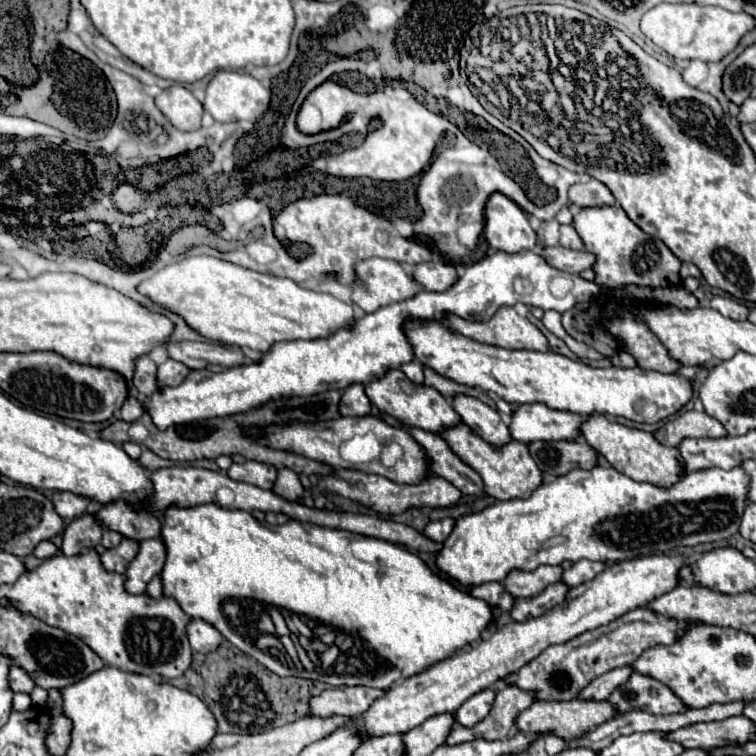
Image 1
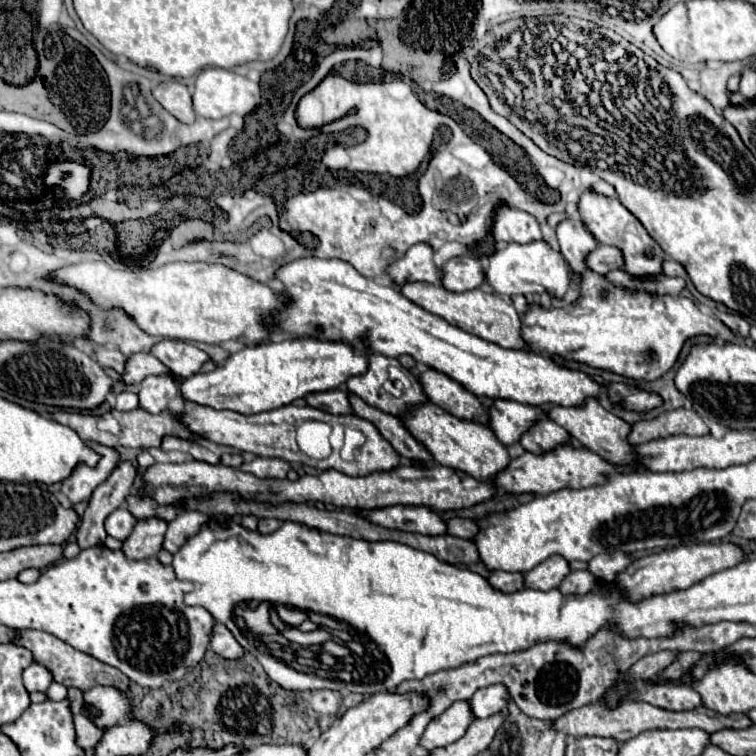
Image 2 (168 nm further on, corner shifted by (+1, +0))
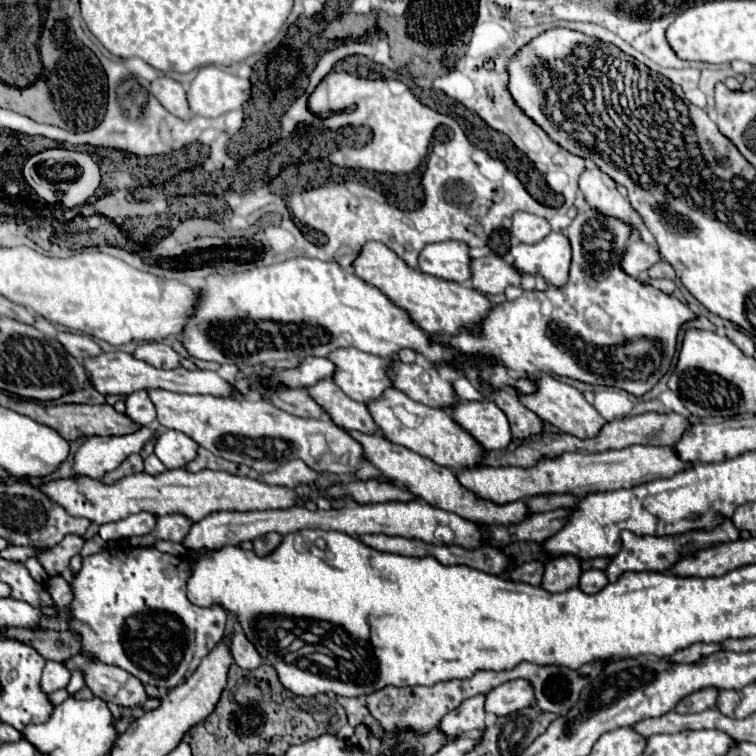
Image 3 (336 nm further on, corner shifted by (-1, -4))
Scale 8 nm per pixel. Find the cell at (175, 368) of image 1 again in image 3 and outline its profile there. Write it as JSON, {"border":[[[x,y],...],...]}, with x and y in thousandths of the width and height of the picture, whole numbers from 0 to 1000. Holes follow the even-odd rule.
{"border":[[[184,516],[184,519],[171,521],[165,526],[165,534],[168,534],[168,550],[189,563],[197,563],[208,553],[205,537],[200,534],[194,516]]]}

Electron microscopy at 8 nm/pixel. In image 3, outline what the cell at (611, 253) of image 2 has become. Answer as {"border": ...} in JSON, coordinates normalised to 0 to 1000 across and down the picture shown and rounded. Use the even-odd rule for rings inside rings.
{"border":[[[835,312],[835,317],[829,320],[829,333],[824,336],[824,344],[821,344],[824,360],[843,368],[869,347],[872,347],[869,328],[861,323],[853,323],[851,317],[840,317],[840,312]]]}

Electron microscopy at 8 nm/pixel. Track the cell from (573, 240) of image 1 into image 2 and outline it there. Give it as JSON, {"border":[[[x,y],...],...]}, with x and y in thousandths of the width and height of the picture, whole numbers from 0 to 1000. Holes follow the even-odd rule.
{"border":[[[747,288],[737,299],[737,320],[755,352],[755,362],[769,365],[769,386],[758,402],[745,407],[716,407],[713,402],[700,399],[697,410],[689,415],[689,447],[700,466],[742,471],[840,505],[864,505],[896,479],[909,447],[922,442],[938,442],[943,447],[954,444],[962,452],[972,447],[959,429],[927,413],[911,394],[861,392],[848,384],[832,384],[776,354],[774,341],[792,325],[792,320],[766,288]]]}

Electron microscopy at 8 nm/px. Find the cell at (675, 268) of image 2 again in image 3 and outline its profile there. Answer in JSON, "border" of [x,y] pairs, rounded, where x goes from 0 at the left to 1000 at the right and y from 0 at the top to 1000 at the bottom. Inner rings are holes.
{"border":[[[872,347],[872,349],[866,349],[866,352],[861,352],[858,357],[856,357],[856,362],[861,365],[861,368],[885,368],[885,370],[890,370],[893,368],[893,357],[890,357],[890,352],[885,349],[885,347]]]}

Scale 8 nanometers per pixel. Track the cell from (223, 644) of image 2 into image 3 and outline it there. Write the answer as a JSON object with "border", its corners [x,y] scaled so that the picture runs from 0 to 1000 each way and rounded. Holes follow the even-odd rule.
{"border":[[[311,833],[306,841],[306,868],[316,884],[337,886],[340,881],[345,881],[345,868],[319,833]]]}

